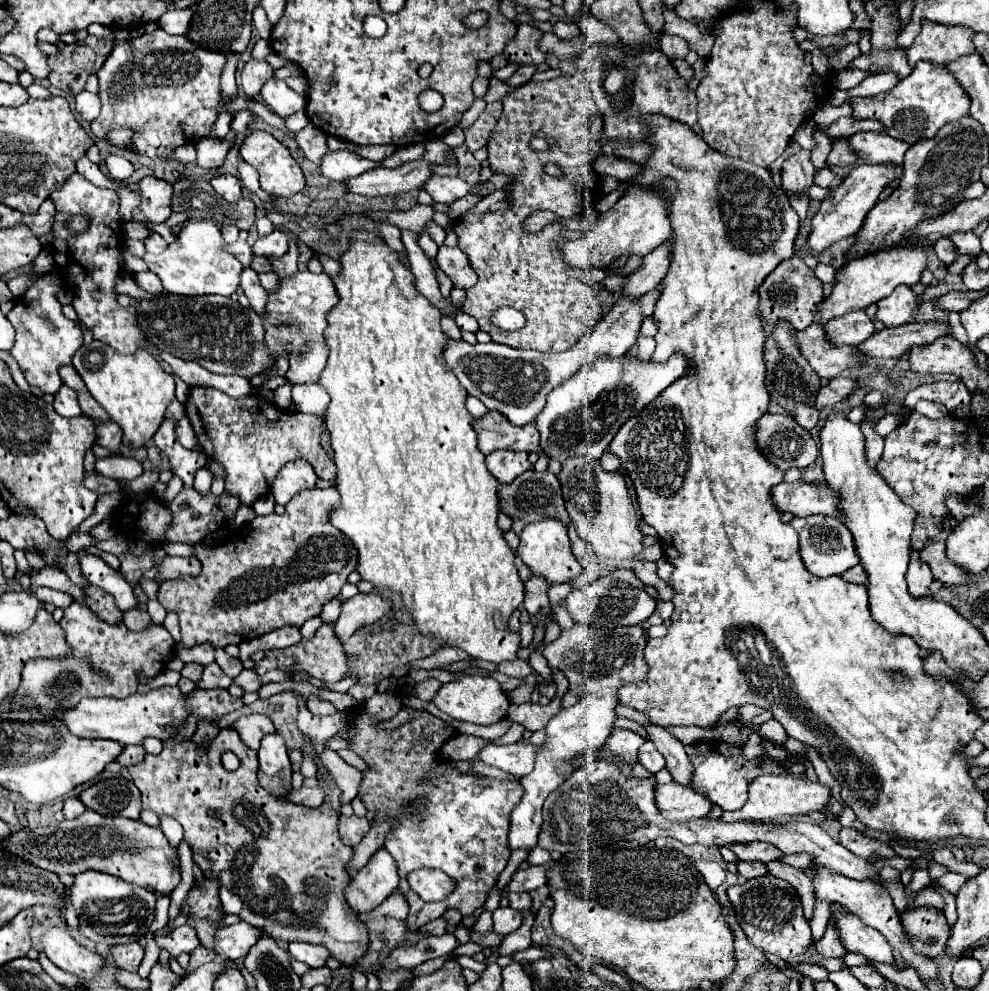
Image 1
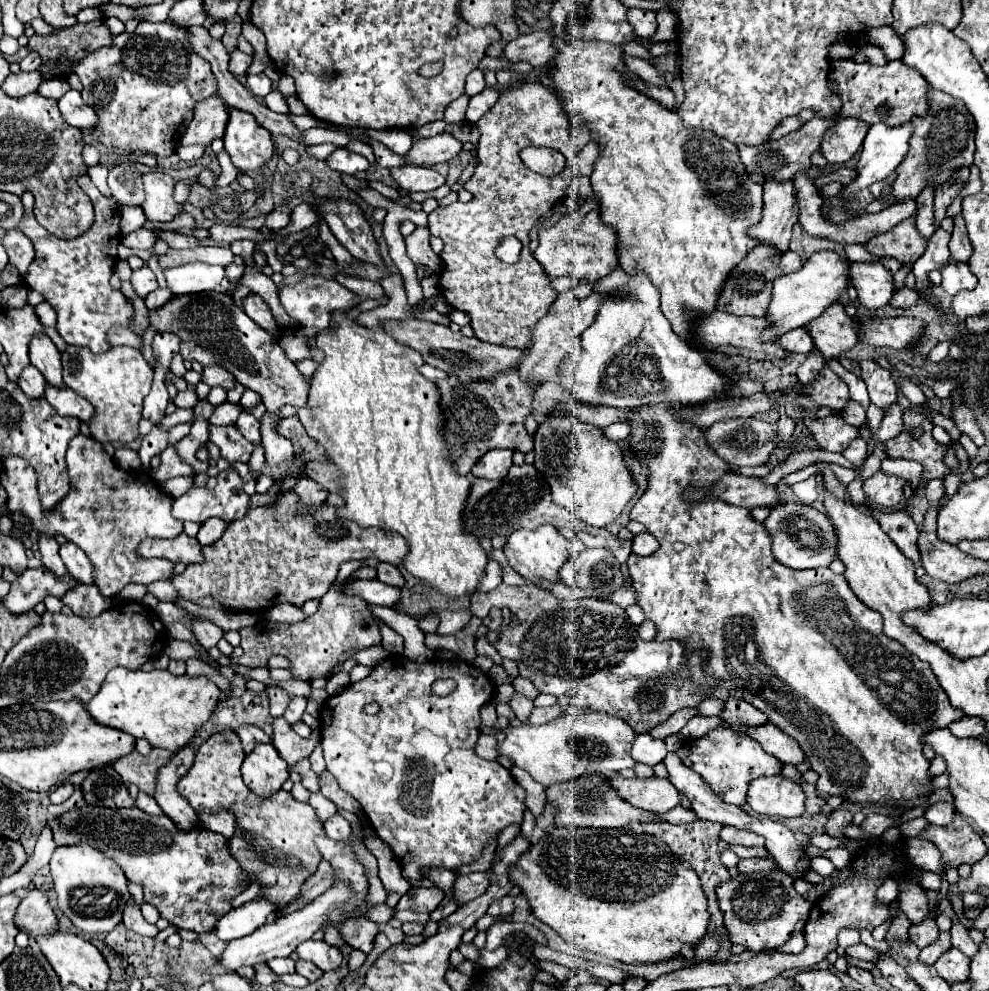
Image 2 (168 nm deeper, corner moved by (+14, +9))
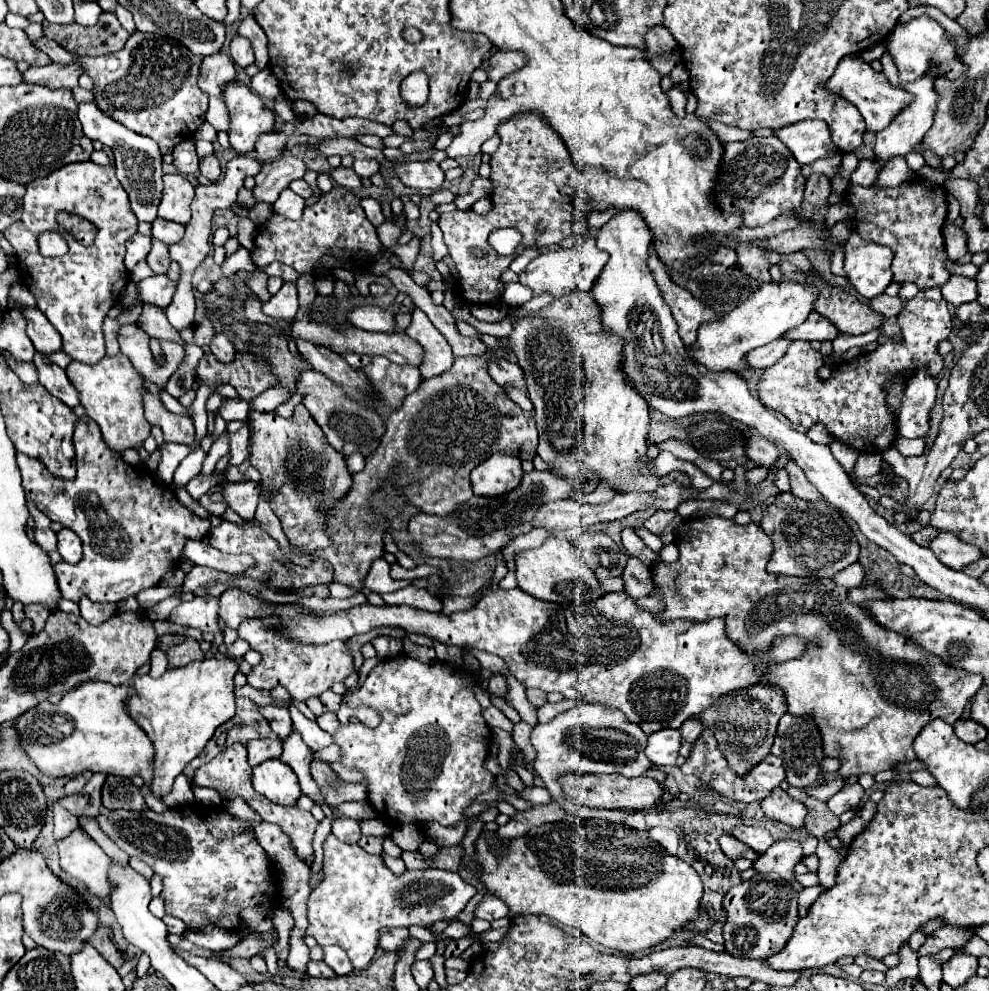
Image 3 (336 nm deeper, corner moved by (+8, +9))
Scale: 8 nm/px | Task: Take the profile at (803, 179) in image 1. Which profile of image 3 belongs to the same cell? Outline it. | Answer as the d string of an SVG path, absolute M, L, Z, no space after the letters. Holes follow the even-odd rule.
M744 243L744 245L738 245L736 247L736 253L738 253L738 267L752 279L760 281L760 283L768 283L772 281L770 279L770 273L768 273L768 261L764 259L764 253L768 253L766 249L760 249L760 247L754 247L752 243Z

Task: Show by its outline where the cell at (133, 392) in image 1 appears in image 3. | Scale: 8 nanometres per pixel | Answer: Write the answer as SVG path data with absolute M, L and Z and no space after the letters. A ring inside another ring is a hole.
M118 353L114 357L104 357L96 365L72 361L66 367L66 375L76 387L80 405L86 409L86 415L98 423L104 443L108 445L110 451L122 453L132 447L138 449L146 441L146 437L150 435L150 423L144 417L142 395L140 395L140 387L144 385L144 379L132 367L126 355Z

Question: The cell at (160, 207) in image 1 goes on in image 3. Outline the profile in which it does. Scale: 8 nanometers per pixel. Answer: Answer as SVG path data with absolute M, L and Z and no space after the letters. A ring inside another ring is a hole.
M164 175L164 195L158 207L158 217L186 225L190 221L190 203L194 187L184 175Z

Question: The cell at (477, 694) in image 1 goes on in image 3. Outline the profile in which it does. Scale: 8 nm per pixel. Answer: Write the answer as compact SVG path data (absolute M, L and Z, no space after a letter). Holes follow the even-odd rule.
M406 655L380 661L368 673L362 687L346 697L346 705L370 705L382 719L376 729L368 729L362 723L348 723L338 729L334 743L342 747L344 765L364 771L368 801L388 821L394 821L396 825L438 821L452 827L462 819L464 807L468 807L476 795L494 787L494 777L482 765L488 755L492 731L482 717L482 707L472 689L466 685L466 681L456 677L450 665L438 661L422 663Z

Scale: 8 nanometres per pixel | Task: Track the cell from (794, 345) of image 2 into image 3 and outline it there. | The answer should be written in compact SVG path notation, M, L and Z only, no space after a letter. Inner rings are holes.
M776 339L772 343L766 343L764 347L752 349L746 355L746 367L744 369L766 369L766 367L774 365L776 359L780 359L784 355L788 345L790 345L788 339Z

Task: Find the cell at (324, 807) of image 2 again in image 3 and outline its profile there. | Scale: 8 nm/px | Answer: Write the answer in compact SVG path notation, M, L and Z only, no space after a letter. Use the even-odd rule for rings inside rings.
M328 835L328 839L324 841L324 881L310 893L310 899L308 899L308 923L310 923L310 925L308 925L308 929L306 929L306 935L314 937L320 947L328 947L328 945L338 945L338 947L342 947L342 949L348 953L352 965L354 965L356 969L364 969L364 967L368 967L368 963L374 959L374 953L378 951L380 931L382 931L384 927L412 927L412 925L430 927L430 925L434 925L436 921L442 921L442 919L444 919L444 921L452 921L452 919L458 917L458 913L466 907L466 903L468 903L474 895L476 895L476 887L470 885L470 883L466 883L458 873L442 871L442 869L424 869L424 871L408 871L408 869L406 869L402 875L394 875L394 873L384 865L382 857L370 855L370 853L366 853L362 847L358 847L358 845L348 845L348 843L338 841L334 835Z

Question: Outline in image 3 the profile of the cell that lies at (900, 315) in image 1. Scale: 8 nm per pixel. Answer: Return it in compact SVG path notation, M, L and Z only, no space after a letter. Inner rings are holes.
M856 233L848 237L844 251L844 271L854 289L866 299L884 293L892 281L892 251L886 245L868 243Z

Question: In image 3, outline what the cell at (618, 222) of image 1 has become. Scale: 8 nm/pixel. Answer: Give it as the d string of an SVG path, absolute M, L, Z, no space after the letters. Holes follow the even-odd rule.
M590 228L582 249L560 249L560 251L548 251L542 253L538 259L528 263L524 269L524 275L520 275L520 283L532 289L532 295L550 293L554 299L560 299L564 295L570 295L574 291L588 293L592 289L592 283L596 283L596 277L604 269L604 263L608 261L608 253L600 251L596 247L597 228Z

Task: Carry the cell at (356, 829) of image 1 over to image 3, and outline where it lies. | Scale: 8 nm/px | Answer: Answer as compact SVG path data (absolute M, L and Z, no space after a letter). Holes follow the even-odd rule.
M334 819L332 833L344 843L358 843L358 839L362 837L358 821L354 819Z

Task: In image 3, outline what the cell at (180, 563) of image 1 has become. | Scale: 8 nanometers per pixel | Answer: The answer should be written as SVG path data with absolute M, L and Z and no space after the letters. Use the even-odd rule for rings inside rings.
M80 417L80 419L76 421L76 427L74 427L74 447L78 449L78 451L76 451L78 473L76 473L76 477L74 477L72 481L56 479L54 475L50 475L50 471L44 467L44 463L40 463L40 459L32 459L32 457L28 457L28 455L24 455L24 453L16 453L16 463L18 463L18 469L20 469L20 473L22 473L22 487L24 487L26 499L28 499L28 501L34 501L36 507L38 507L42 513L46 513L46 515L50 517L50 521L60 521L64 527L76 531L76 535L82 539L84 557L82 557L80 563L76 563L76 565L56 563L56 565L54 565L54 571L56 571L56 575L58 575L58 587L60 587L62 597L78 603L78 601L86 595L86 597L88 597L90 601L94 601L94 603L118 603L118 601L122 601L122 599L126 599L126 597L130 597L130 595L138 595L142 589L148 589L148 587L158 585L160 579L164 577L164 573L176 569L176 567L178 567L178 561L180 561L180 555L182 555L182 549L184 549L184 543L186 543L188 539L202 539L202 537L210 531L210 519L202 519L202 517L194 515L190 509L186 509L184 505L178 503L178 499L176 499L176 495L174 495L174 489L172 489L170 485L162 483L158 477L152 477L152 475L148 475L148 473L138 473L132 465L128 465L128 463L122 459L120 453L110 451L110 449L106 447L106 443L104 443L102 435L100 435L98 425L92 423L92 419Z

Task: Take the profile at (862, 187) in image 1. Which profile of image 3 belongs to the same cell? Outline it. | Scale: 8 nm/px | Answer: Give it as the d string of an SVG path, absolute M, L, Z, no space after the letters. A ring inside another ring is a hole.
M932 67L924 77L904 85L904 89L912 93L912 103L908 103L908 107L904 107L904 111L900 111L900 115L896 117L896 121L892 121L892 125L888 125L888 129L878 133L878 141L876 141L876 147L874 147L874 157L880 161L880 165L884 165L888 161L888 157L910 153L912 147L932 127L934 111L936 111L936 103L938 103L938 95L936 95L936 89L934 89L934 75L936 75L936 69Z

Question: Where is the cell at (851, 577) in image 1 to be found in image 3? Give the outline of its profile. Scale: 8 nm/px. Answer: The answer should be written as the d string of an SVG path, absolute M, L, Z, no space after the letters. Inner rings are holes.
M852 563L852 567L846 567L844 571L836 573L832 581L840 587L846 587L846 589L860 587L866 581L866 569L862 563Z

